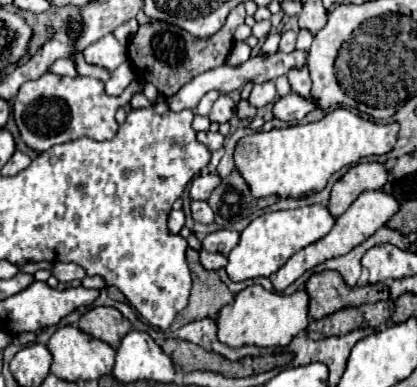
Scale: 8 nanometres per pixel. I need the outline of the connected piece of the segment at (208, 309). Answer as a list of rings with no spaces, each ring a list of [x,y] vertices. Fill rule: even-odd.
[[[188,249],[186,251],[186,259],[192,271],[192,291],[190,291],[190,303],[186,305],[186,309],[182,309],[174,323],[170,325],[170,331],[176,331],[184,325],[188,325],[190,321],[196,319],[216,319],[218,311],[234,301],[234,295],[230,293],[230,289],[220,281],[216,271],[208,271],[200,265],[198,261],[198,251]]]

